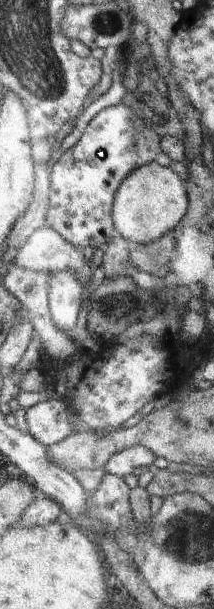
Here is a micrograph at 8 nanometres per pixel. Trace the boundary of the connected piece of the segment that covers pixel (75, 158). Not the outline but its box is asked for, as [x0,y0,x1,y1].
[45,103,172,252]

